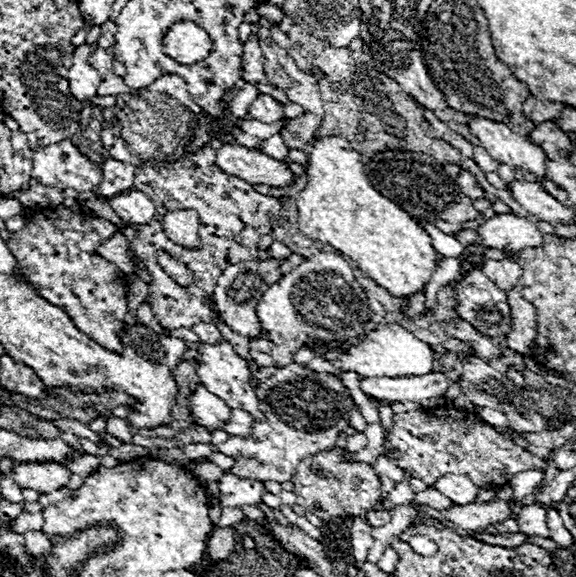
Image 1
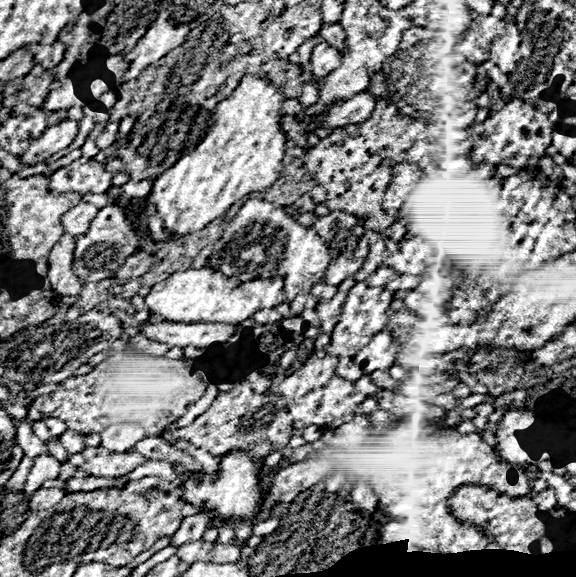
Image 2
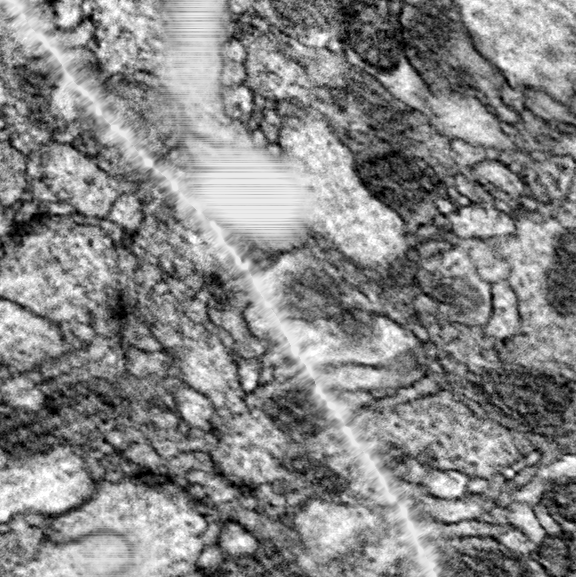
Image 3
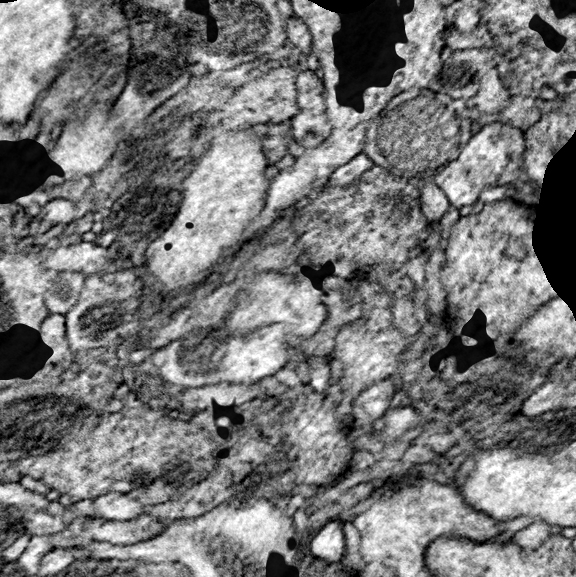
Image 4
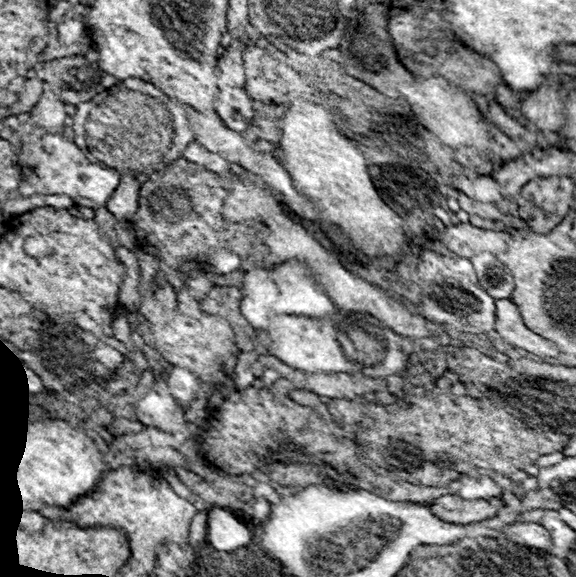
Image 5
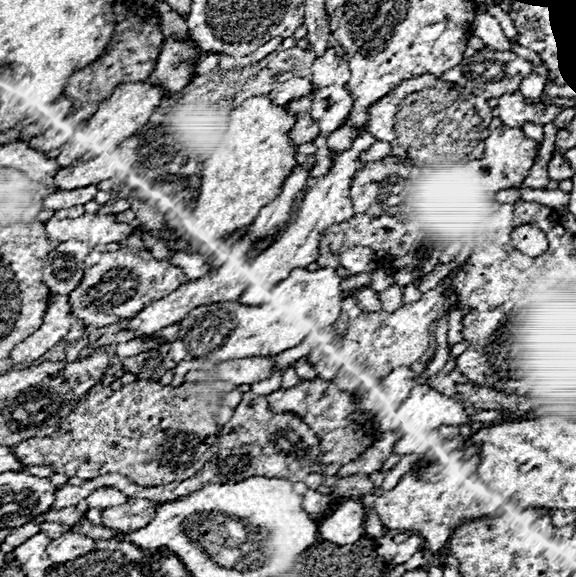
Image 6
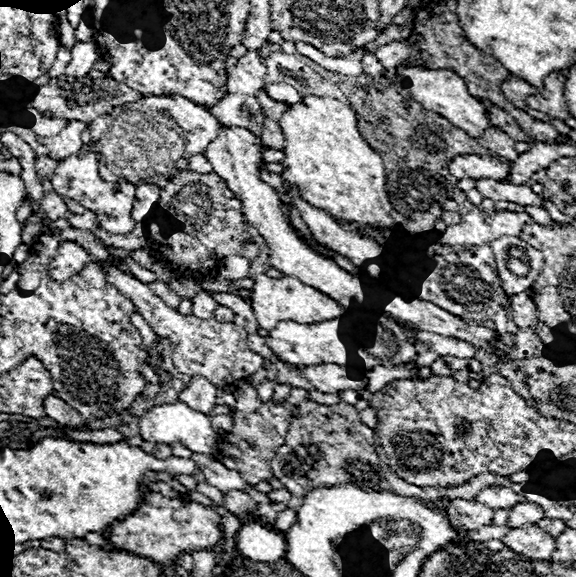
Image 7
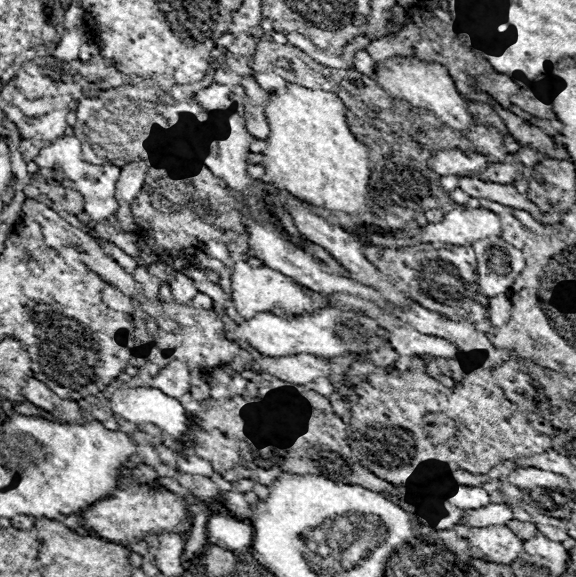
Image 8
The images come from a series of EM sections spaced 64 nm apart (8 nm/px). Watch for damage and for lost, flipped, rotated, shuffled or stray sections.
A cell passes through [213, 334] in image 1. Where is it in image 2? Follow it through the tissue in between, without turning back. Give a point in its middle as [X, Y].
[381, 277]

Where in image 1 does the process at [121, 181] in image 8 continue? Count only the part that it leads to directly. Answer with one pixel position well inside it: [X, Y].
[136, 209]

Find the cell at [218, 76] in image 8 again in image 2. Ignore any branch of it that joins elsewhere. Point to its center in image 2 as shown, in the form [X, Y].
[334, 35]

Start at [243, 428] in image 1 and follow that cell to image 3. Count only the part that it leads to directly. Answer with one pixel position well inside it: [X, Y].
[221, 424]

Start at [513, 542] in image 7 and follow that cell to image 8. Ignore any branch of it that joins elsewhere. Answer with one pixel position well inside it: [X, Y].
[495, 544]

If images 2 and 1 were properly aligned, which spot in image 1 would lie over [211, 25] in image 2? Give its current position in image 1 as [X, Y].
[375, 77]

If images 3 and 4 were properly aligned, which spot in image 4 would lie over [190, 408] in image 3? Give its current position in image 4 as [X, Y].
[373, 407]

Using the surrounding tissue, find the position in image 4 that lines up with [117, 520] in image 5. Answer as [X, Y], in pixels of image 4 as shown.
[438, 534]

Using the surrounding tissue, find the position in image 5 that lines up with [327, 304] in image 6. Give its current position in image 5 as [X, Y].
[254, 303]

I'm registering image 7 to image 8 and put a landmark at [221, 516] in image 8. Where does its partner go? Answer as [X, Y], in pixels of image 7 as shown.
[252, 527]

